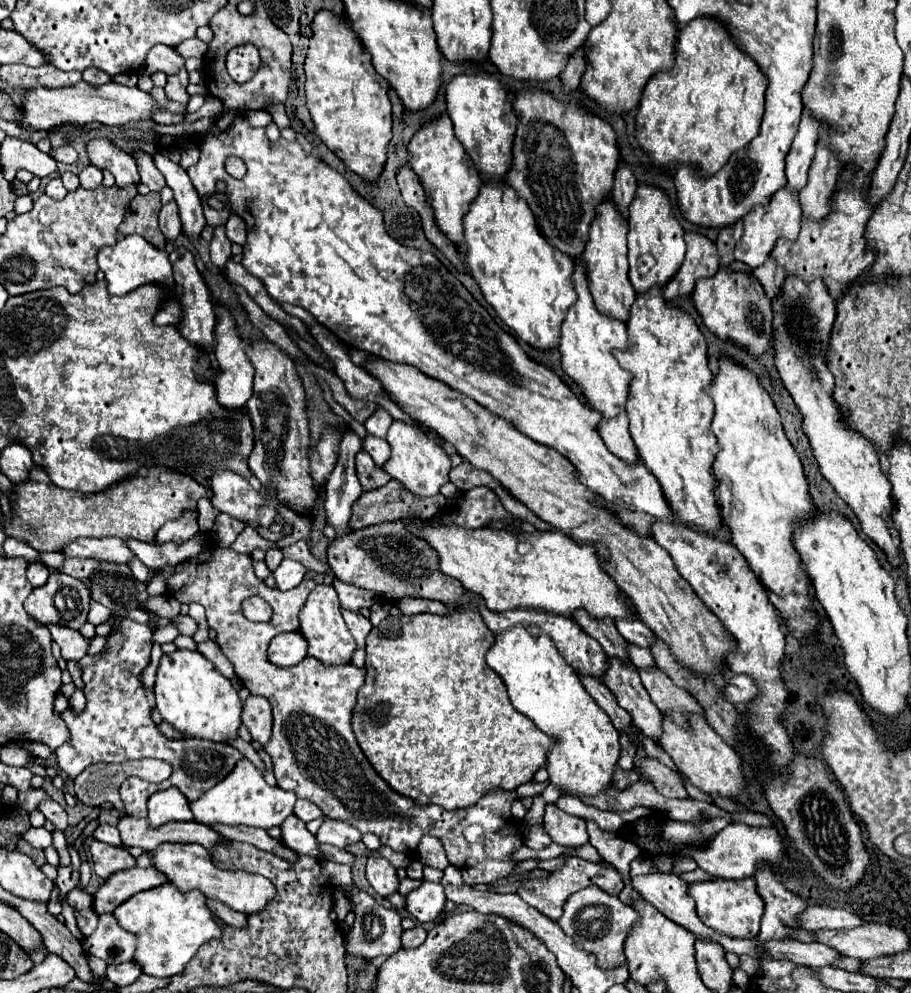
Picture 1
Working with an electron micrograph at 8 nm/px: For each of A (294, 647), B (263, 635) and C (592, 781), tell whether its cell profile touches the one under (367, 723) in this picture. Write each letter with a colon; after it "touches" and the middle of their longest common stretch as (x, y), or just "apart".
A: apart
B: touches (388, 783)
C: touches (512, 702)

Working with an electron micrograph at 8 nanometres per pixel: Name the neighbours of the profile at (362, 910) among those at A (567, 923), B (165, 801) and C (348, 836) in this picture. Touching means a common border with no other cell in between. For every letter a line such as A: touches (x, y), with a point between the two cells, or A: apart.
A: apart
B: apart
C: apart

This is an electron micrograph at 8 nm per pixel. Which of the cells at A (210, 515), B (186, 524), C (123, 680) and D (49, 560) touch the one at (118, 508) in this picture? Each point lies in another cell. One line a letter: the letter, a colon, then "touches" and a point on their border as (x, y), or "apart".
A: touches (198, 501)
B: touches (173, 519)
C: apart
D: touches (51, 551)

